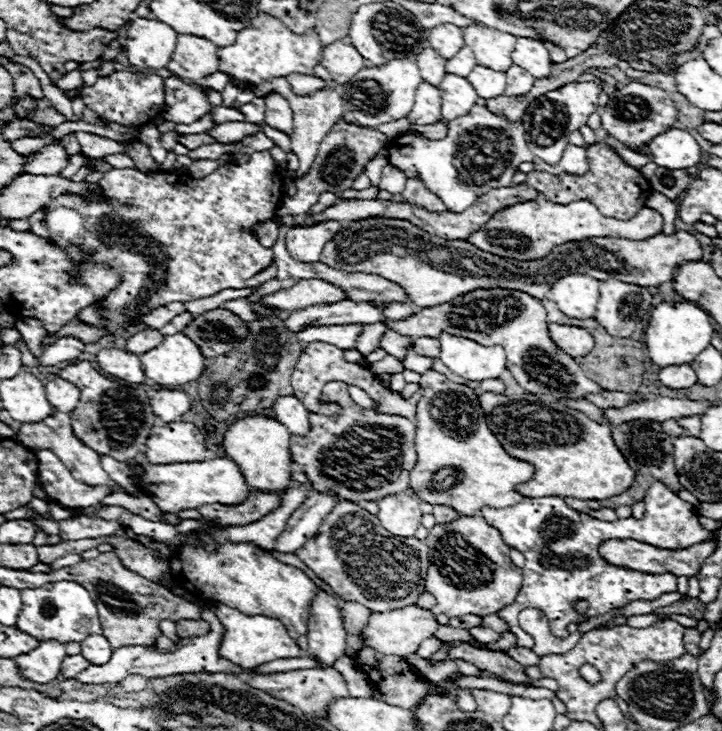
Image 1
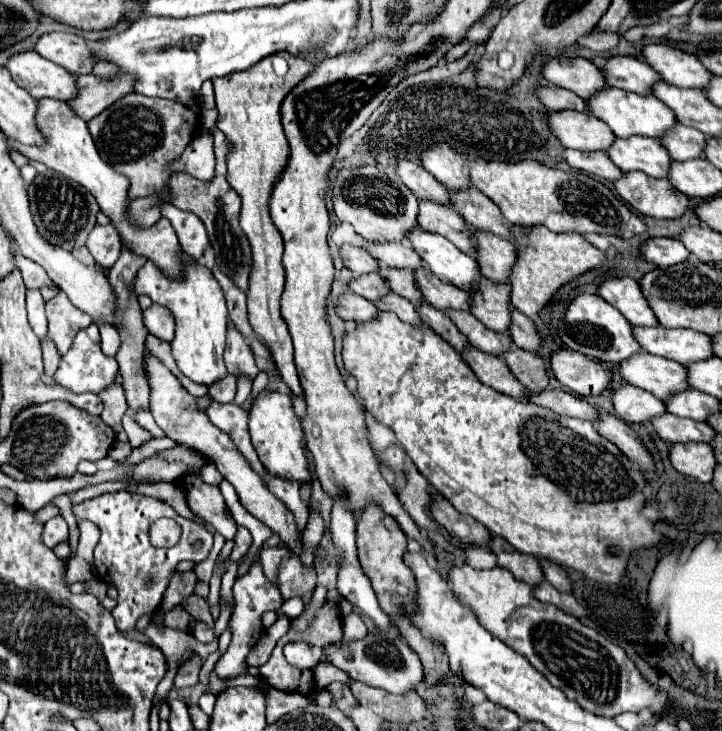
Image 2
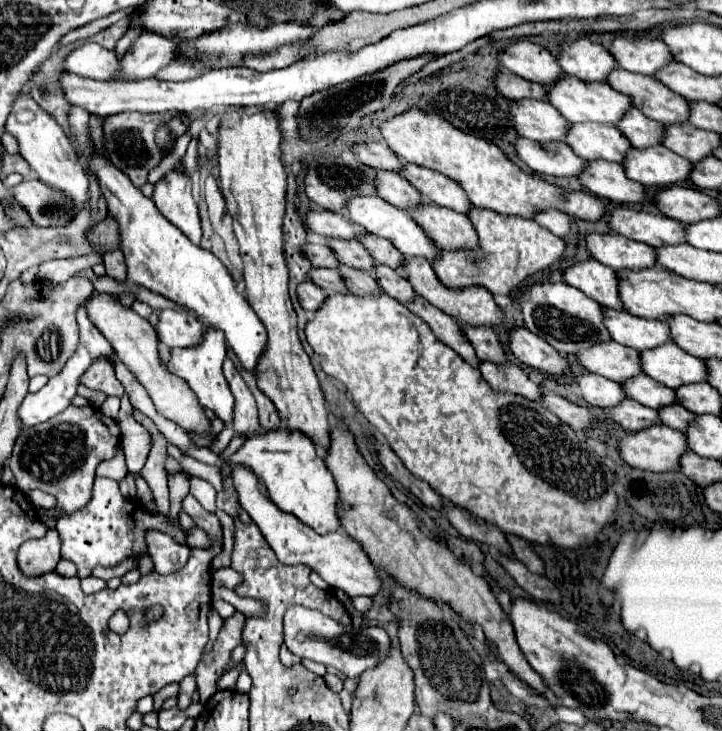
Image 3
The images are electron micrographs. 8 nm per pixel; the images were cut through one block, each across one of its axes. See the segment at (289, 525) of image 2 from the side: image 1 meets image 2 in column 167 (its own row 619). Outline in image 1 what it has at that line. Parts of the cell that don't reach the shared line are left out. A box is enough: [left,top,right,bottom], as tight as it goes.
[362,604,438,658]

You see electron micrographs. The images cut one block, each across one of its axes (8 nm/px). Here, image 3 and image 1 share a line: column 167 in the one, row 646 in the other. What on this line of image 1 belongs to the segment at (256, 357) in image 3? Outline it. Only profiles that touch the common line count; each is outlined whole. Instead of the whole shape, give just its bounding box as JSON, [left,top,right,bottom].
[212,604,302,668]

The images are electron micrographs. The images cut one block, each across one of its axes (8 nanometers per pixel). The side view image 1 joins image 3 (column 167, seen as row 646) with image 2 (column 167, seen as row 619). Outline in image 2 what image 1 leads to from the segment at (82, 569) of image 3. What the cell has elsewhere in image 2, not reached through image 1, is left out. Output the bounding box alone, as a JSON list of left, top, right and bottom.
[74,490,212,632]

